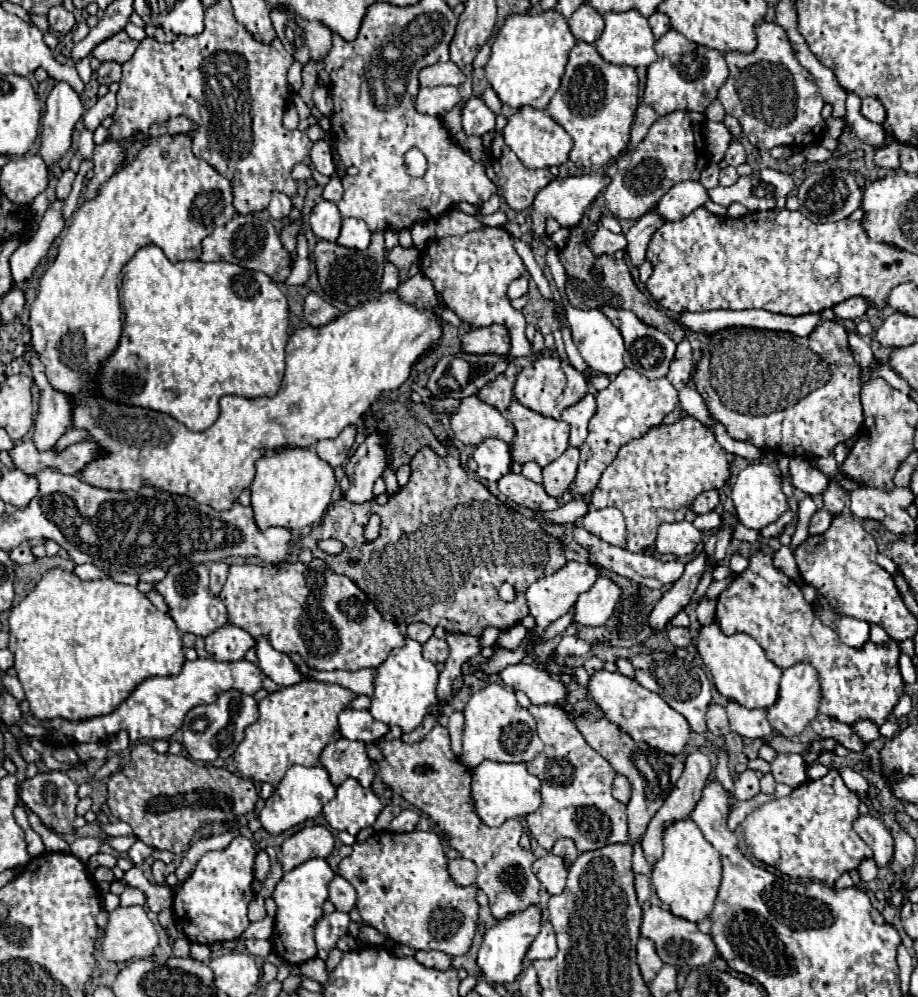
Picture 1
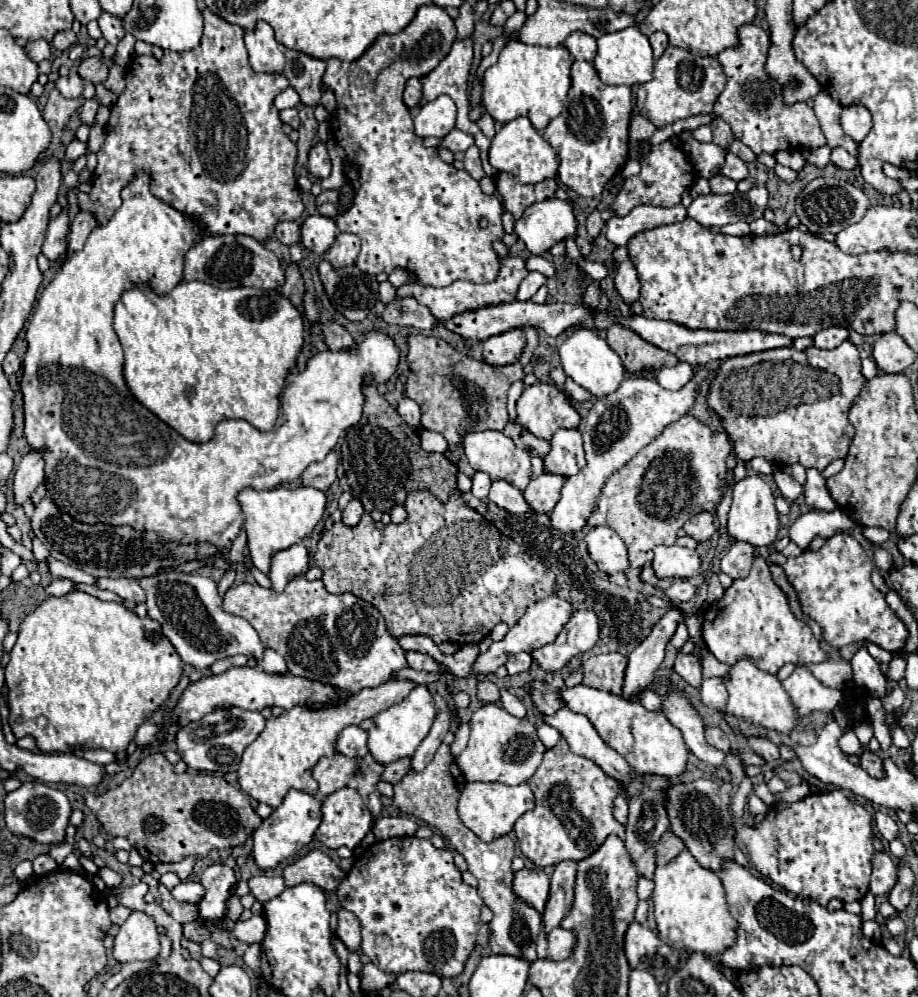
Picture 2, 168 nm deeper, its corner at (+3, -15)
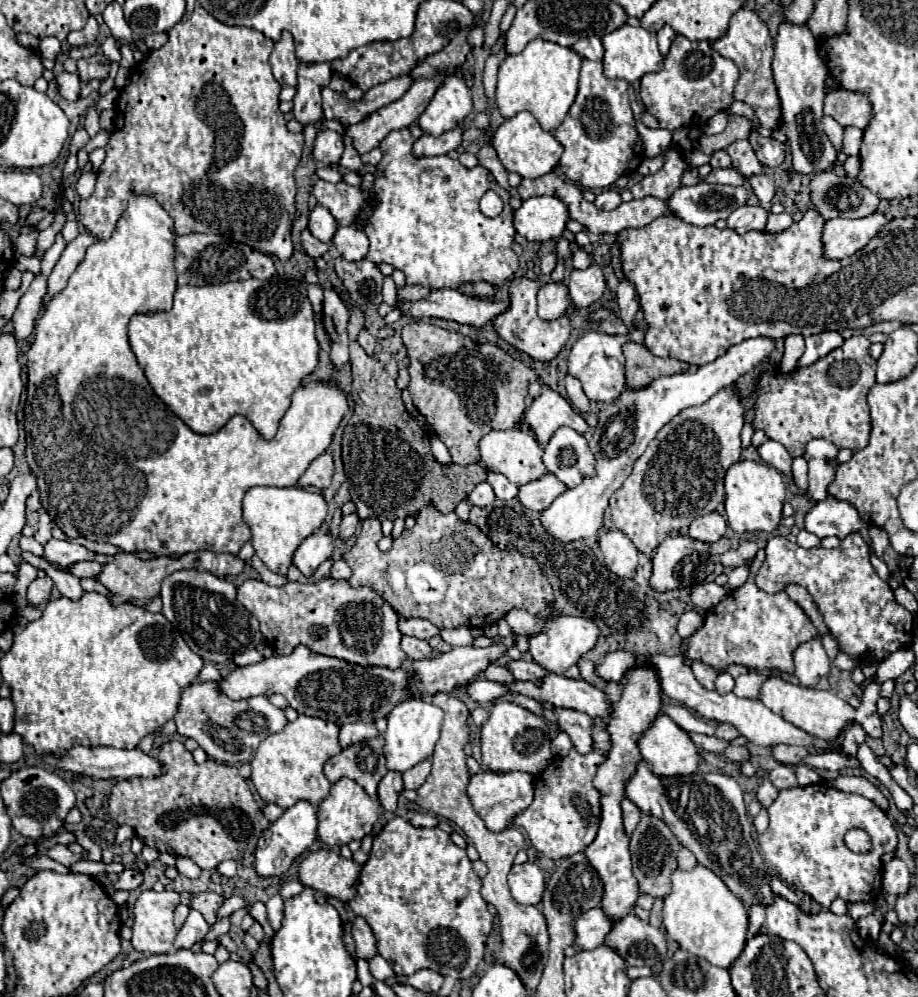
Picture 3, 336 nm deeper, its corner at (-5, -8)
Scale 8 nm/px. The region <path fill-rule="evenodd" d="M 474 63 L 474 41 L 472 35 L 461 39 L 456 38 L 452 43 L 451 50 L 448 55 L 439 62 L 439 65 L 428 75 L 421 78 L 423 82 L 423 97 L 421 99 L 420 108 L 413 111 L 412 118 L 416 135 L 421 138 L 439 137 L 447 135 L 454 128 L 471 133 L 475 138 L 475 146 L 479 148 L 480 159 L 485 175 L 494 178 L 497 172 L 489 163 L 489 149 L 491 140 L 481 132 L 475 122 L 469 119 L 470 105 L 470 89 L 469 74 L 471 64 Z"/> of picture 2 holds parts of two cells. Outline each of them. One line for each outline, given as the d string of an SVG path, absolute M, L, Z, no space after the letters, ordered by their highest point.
M472 35L461 39L456 38L452 43L451 50L448 55L439 62L439 65L431 71L428 75L424 75L421 78L423 82L423 97L421 99L420 106L425 105L425 103L433 101L439 95L447 95L453 99L455 106L457 106L457 116L456 116L456 128L461 129L467 133L471 133L475 138L475 146L479 148L480 159L482 161L482 166L485 175L494 178L497 172L489 163L489 149L491 145L491 140L488 139L483 132L481 132L475 122L469 119L469 110L471 110L470 105L470 89L469 89L469 74L471 71L471 64L474 63L474 41Z
M439 95L413 111L412 118L416 135L421 138L447 135L456 128L457 106L451 97Z

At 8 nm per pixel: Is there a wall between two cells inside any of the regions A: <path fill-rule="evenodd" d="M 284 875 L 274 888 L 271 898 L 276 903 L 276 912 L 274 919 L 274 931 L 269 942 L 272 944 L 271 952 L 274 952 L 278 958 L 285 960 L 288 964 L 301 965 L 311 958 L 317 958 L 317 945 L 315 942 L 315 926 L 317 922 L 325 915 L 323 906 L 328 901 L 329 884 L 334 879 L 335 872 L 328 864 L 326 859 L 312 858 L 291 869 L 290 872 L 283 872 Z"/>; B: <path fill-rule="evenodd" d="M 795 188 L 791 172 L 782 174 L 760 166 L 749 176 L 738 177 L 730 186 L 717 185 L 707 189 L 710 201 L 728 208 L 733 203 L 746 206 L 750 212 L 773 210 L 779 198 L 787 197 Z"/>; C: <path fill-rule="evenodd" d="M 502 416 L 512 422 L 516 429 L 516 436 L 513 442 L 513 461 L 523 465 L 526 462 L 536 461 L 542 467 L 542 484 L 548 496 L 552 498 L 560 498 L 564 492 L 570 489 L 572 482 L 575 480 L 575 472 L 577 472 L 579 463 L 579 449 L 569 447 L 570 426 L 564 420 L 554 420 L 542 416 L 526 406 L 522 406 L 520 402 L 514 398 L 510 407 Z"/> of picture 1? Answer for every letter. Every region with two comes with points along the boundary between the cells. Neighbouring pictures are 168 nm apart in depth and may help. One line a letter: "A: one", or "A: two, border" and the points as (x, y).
A: one
B: one
C: two, border (569, 447), (557, 458), (542, 467)

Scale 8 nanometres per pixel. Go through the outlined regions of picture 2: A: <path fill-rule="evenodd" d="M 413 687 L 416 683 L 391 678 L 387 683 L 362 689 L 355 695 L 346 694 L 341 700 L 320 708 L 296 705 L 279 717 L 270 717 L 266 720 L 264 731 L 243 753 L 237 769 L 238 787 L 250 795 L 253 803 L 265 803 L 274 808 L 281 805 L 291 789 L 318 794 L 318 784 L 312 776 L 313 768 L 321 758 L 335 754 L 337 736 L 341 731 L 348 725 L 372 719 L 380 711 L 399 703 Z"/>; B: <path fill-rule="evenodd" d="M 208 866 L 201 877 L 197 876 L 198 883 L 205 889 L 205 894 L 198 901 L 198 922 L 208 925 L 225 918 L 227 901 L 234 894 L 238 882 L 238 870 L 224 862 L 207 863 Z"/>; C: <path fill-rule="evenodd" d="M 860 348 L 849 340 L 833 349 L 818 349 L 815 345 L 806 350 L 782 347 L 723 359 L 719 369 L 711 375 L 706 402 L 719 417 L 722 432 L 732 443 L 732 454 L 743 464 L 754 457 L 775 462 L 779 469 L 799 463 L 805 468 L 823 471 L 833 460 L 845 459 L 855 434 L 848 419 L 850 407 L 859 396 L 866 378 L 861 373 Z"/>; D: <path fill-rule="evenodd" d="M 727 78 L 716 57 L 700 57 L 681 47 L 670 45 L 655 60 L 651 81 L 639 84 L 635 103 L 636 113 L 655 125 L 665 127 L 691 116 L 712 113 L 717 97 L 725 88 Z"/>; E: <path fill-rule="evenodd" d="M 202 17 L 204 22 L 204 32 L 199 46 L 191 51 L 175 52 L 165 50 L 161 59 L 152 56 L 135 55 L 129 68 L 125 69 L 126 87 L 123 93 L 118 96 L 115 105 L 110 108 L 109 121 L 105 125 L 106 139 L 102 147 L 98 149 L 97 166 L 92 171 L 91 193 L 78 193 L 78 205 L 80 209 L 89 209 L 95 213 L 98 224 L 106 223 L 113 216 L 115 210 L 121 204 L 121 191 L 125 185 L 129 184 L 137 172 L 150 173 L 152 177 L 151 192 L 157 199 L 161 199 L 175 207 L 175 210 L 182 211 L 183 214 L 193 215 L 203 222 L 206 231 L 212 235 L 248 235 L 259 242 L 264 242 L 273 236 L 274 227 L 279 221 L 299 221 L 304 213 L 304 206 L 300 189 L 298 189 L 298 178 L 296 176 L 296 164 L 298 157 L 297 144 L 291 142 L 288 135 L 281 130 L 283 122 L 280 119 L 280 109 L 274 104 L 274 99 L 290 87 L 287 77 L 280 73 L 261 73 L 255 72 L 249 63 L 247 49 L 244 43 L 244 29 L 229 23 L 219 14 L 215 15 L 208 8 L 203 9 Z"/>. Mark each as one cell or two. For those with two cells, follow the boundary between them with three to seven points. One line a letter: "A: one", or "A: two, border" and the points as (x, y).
A: one
B: one
C: one
D: one
E: one

